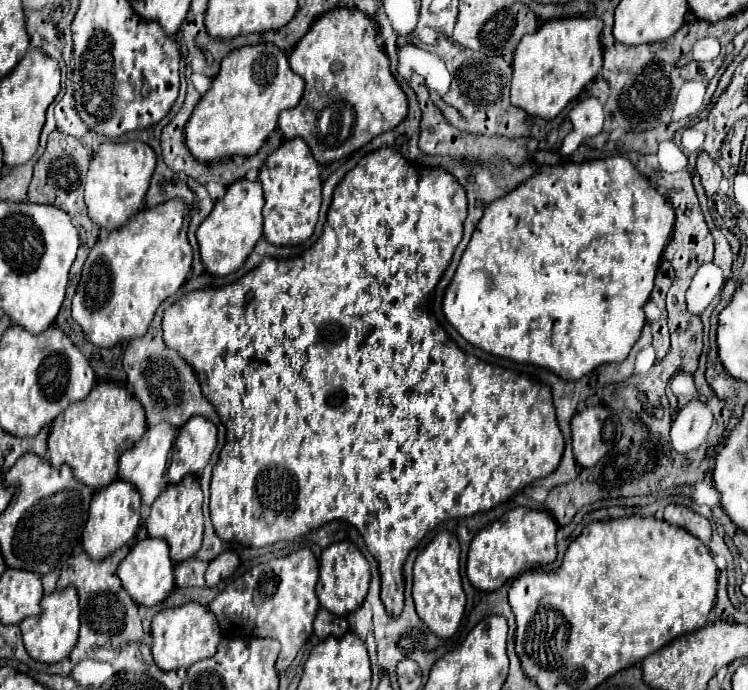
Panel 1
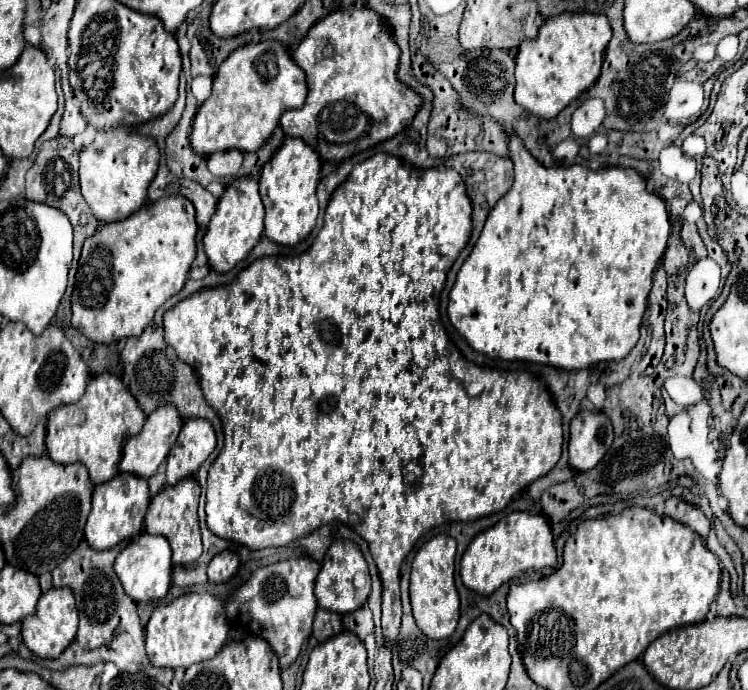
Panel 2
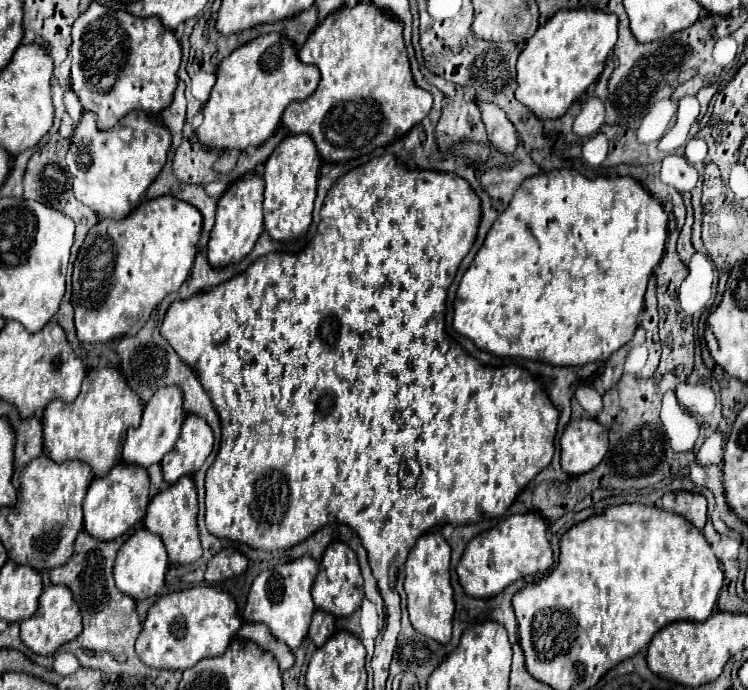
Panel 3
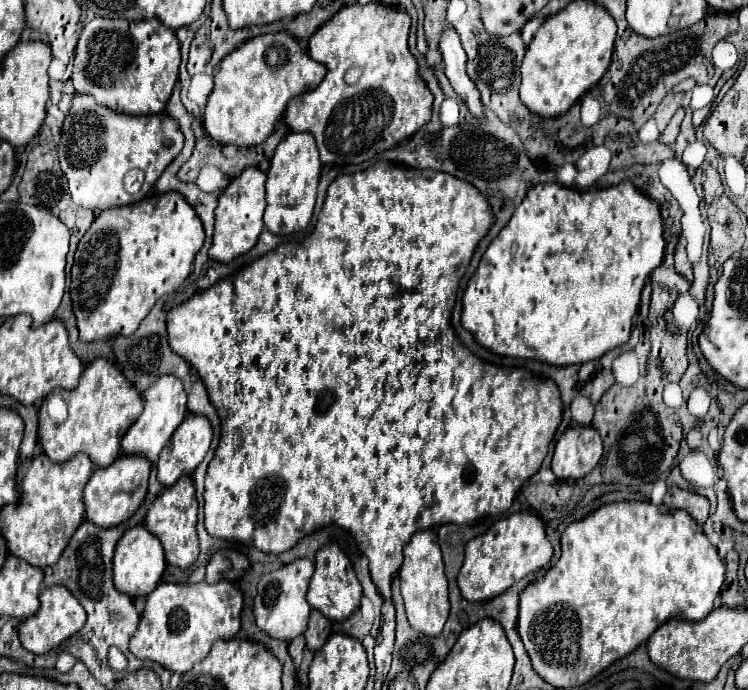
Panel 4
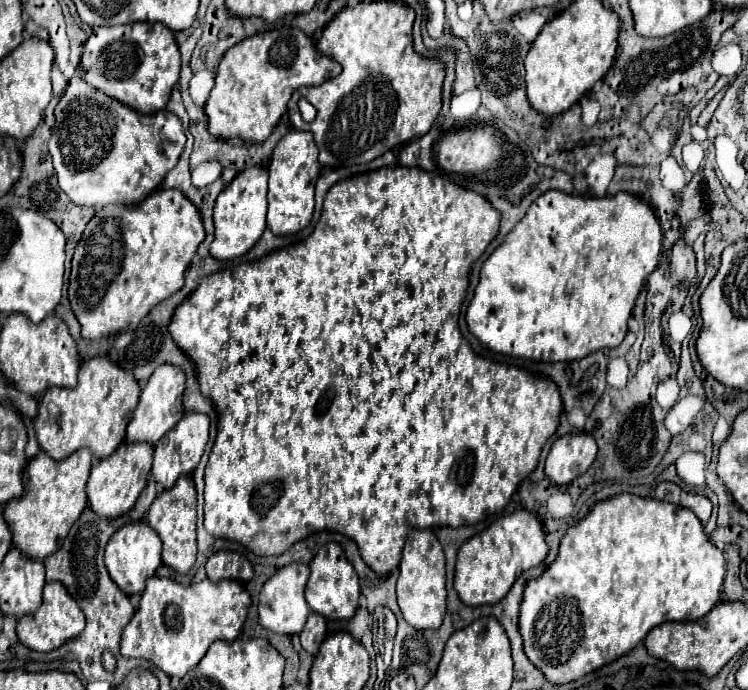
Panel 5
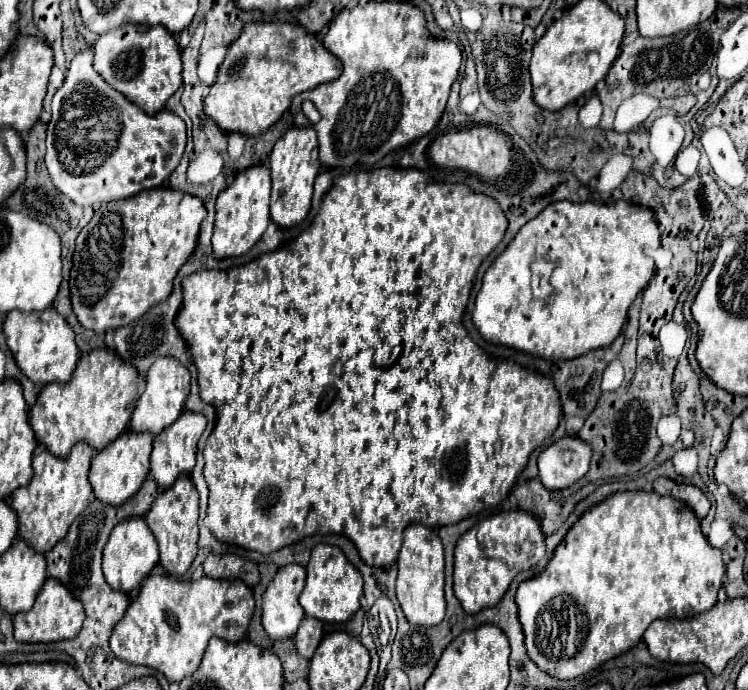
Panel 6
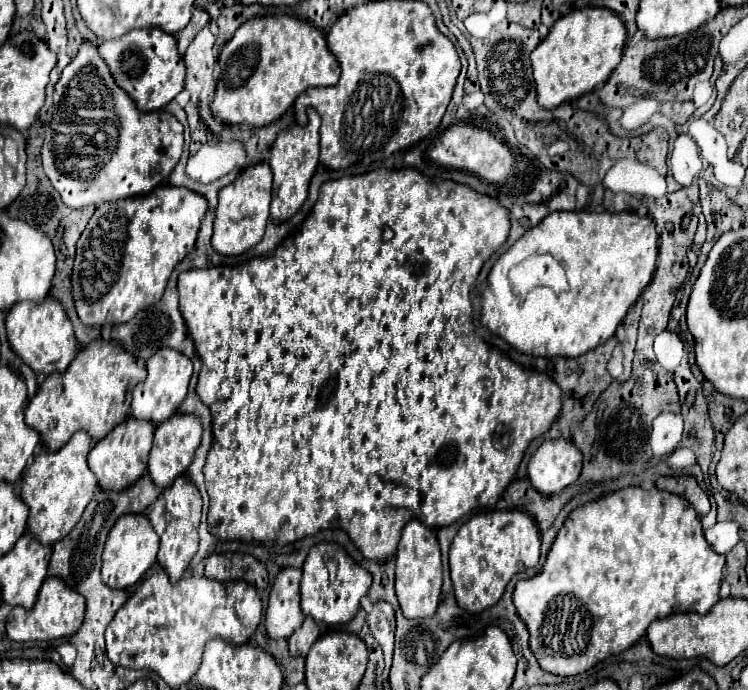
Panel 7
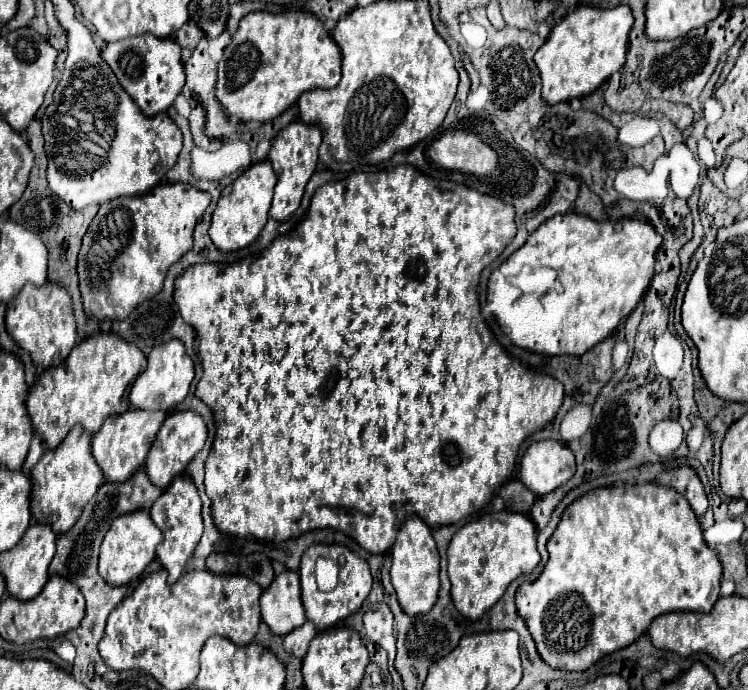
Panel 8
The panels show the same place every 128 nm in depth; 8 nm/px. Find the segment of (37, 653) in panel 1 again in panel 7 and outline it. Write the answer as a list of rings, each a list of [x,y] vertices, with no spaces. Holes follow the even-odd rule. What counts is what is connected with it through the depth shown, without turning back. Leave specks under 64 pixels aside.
[[[46,578],[32,610],[24,610],[20,606],[12,608],[6,632],[8,632],[8,638],[14,642],[68,638],[76,634],[76,630],[80,630],[84,620],[84,610],[86,610],[86,600],[82,594],[68,588],[60,578]]]

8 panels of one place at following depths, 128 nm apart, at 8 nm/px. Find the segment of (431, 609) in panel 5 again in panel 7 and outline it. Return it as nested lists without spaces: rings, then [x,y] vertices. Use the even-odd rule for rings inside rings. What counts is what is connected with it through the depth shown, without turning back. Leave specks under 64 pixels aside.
[[[418,520],[404,526],[396,552],[396,598],[406,618],[428,618],[436,612],[442,592],[442,560],[436,532]]]

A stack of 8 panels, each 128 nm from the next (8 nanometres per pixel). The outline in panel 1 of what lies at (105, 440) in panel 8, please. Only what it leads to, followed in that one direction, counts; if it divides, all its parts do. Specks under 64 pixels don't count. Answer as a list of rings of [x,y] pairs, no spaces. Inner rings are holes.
[[[114,480],[110,486],[98,490],[90,502],[90,514],[88,514],[84,534],[82,534],[84,552],[92,560],[100,560],[100,558],[106,558],[108,554],[116,552],[124,544],[130,544],[138,532],[140,504],[142,504],[140,494],[134,490],[132,484],[128,484],[124,480]]]

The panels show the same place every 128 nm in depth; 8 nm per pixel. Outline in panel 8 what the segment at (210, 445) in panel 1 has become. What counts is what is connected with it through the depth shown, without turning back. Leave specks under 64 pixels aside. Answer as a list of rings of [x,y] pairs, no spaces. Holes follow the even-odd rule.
[[[182,410],[182,412],[170,412],[162,424],[162,428],[156,434],[156,440],[146,456],[146,474],[158,488],[166,488],[172,478],[182,474],[188,466],[188,462],[202,450],[206,442],[206,424],[204,418],[196,412]]]

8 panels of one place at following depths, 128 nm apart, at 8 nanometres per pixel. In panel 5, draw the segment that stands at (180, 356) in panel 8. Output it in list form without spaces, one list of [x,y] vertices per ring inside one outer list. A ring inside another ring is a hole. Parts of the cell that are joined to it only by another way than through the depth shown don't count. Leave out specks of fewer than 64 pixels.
[[[164,364],[154,370],[152,378],[144,384],[140,404],[128,422],[126,442],[130,442],[130,444],[132,442],[148,442],[154,446],[168,430],[172,430],[172,426],[176,426],[176,422],[184,416],[184,406],[182,406],[184,382],[186,382],[184,372],[178,366]]]

